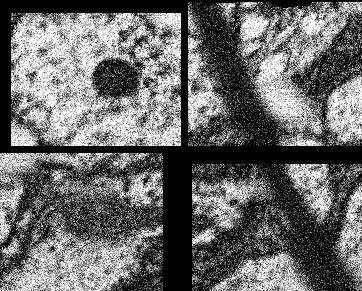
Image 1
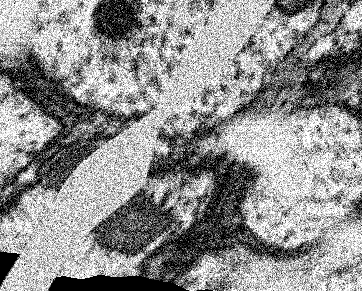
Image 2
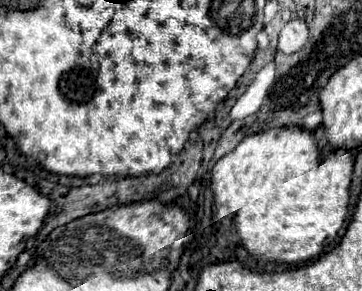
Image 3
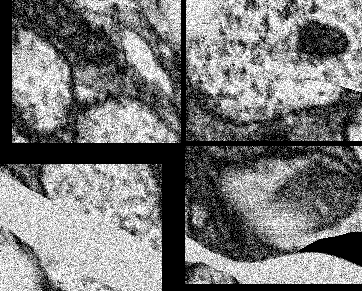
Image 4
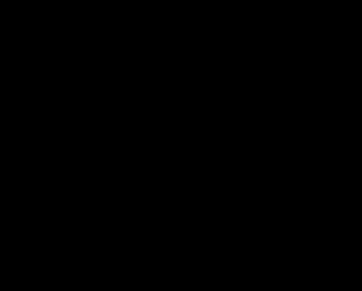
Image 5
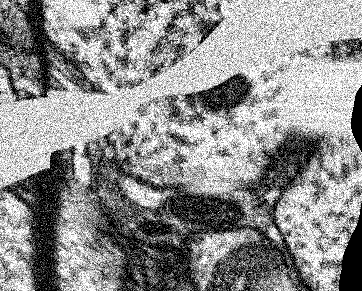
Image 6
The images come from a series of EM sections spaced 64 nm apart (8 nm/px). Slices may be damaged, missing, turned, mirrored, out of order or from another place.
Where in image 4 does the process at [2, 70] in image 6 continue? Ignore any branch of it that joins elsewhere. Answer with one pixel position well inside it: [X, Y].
[39, 84]

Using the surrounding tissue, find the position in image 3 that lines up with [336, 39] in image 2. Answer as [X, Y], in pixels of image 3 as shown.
[283, 55]

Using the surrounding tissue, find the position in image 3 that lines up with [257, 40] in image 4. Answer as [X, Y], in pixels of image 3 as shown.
[144, 78]

